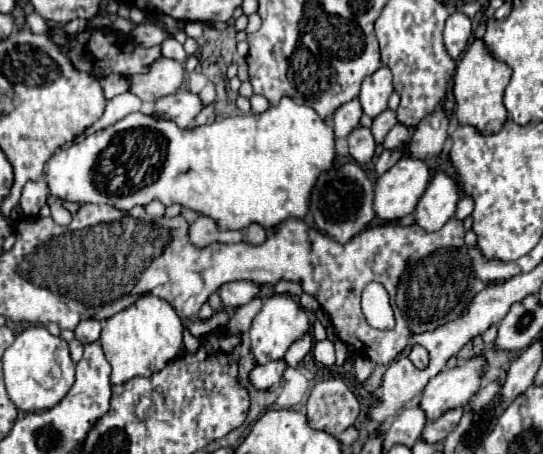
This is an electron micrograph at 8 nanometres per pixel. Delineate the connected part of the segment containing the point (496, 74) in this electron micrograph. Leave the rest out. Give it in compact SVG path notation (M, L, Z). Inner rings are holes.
M473 39L461 61L457 63L457 71L453 77L453 93L455 93L455 117L461 125L475 125L483 133L495 133L501 129L507 119L507 109L503 105L503 91L509 83L511 67L507 63L495 59L483 39Z

